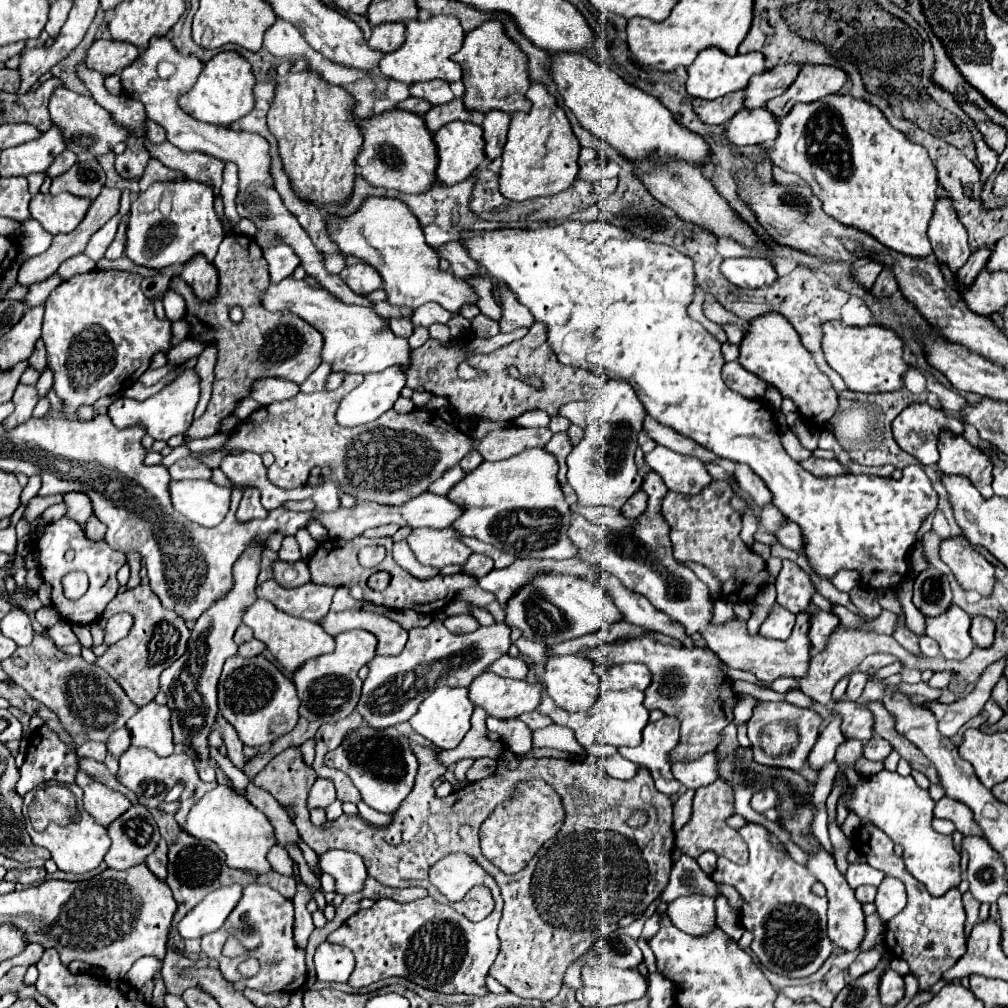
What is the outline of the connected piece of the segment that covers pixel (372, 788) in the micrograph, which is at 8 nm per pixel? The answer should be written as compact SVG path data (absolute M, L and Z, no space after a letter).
M362 726L352 732L336 750L328 752L324 758L326 766L344 770L354 786L360 790L362 800L384 814L394 814L402 800L410 794L414 786L414 776L418 770L418 762L410 750L410 740L402 736L396 728L374 730L370 726Z

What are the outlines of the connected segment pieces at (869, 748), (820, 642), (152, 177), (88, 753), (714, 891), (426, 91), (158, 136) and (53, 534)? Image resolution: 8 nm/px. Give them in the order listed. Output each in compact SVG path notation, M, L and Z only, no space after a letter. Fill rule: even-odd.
M872 736L864 746L864 756L868 760L884 760L890 752L892 752L892 746L884 738L878 738L878 736Z
M808 608L812 612L812 618L810 618L810 644L822 652L826 646L828 646L828 636L838 628L840 624L840 618L832 612L822 612L822 610L814 610L814 608Z
M150 158L150 162L148 162L144 174L142 174L140 180L138 180L140 192L144 192L152 182L158 182L158 180L176 180L176 178L180 178L180 176L184 178L182 172L170 170L170 168L166 168L164 164L160 164L158 160L152 160L152 158Z
M84 742L82 746L78 746L78 754L86 756L86 758L94 758L98 762L104 762L106 744L104 742Z
M680 854L680 858L672 868L670 884L661 894L661 900L668 904L678 896L688 896L688 894L706 894L715 898L720 891L715 882L712 882L712 878L700 870L694 858Z
M428 80L410 86L410 94L428 100L430 104L446 104L454 98L450 84L446 80Z
M148 120L146 130L148 130L148 139L152 144L162 144L162 142L166 142L166 132L164 132L156 122L150 122L150 120Z
M66 516L44 526L42 534L32 544L34 544L34 550L38 552L38 558L40 558L40 574L42 574L44 582L48 582L54 588L52 590L52 606L58 610L58 614L64 620L74 622L74 624L90 624L90 622L98 620L100 614L104 612L106 604L118 594L120 584L116 580L116 572L126 562L126 556L122 552L112 550L106 542L90 542L86 538L86 534L82 532L82 528ZM68 552L72 552L74 558L68 560ZM74 570L82 570L90 578L88 592L78 600L66 598L64 588L62 588L62 578Z

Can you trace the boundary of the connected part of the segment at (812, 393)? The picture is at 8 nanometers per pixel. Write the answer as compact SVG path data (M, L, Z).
M768 312L748 322L748 328L740 342L738 362L746 370L760 376L764 382L774 384L782 392L782 396L792 398L802 416L816 418L816 420L810 420L812 424L826 426L826 422L836 412L836 406L838 406L836 390L832 388L828 376L818 370L816 362L812 360L812 354L804 348L794 326L788 320L784 320L780 312Z

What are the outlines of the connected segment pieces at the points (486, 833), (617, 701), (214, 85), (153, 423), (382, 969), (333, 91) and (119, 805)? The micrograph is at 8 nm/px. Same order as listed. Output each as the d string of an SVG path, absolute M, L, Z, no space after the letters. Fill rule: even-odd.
M542 780L522 782L518 792L520 796L516 800L498 805L494 814L480 828L482 854L498 870L506 874L520 872L530 862L530 858L536 854L536 848L540 848L548 838L552 838L560 830L562 820L564 820L562 802L546 782Z
M624 690L624 692L600 692L600 698L596 700L596 704L588 710L588 712L566 712L562 708L556 708L556 704L544 694L542 696L542 704L540 704L540 712L546 714L548 718L552 718L554 724L566 726L576 734L576 740L584 746L590 748L596 742L604 742L616 748L622 746L638 746L642 740L642 730L648 724L648 710L644 708L644 694L640 690Z
M226 50L216 54L210 62L206 62L204 72L198 76L194 88L180 98L180 106L196 120L218 126L230 126L232 122L244 118L254 110L254 84L256 78L252 74L250 62L238 52Z
M194 368L178 372L178 376L166 384L158 394L146 398L146 400L134 400L134 398L118 398L110 404L110 416L116 428L130 428L130 426L142 426L146 434L150 434L154 440L168 440L174 434L184 434L194 416L194 408L200 398L200 380Z
M493 877L490 886L495 907L492 914L480 922L456 914L454 908L436 902L432 896L412 902L378 898L372 908L358 910L328 936L328 942L348 946L354 952L356 968L348 984L352 988L362 988L382 978L402 976L444 994L488 994L484 978L498 956L496 930L503 910L500 888Z
M306 68L300 72L288 70L284 76L276 76L276 96L272 100L272 108L268 112L268 128L278 138L280 156L284 162L284 170L290 176L290 182L298 196L304 196L312 202L344 202L352 188L356 176L356 156L362 148L362 134L358 128L358 120L354 114L356 100L354 96L342 88L324 80L318 72Z
M78 770L76 774L76 784L84 790L84 810L92 814L92 818L102 826L108 826L132 806L122 792L110 790L108 786L96 782L82 770Z

